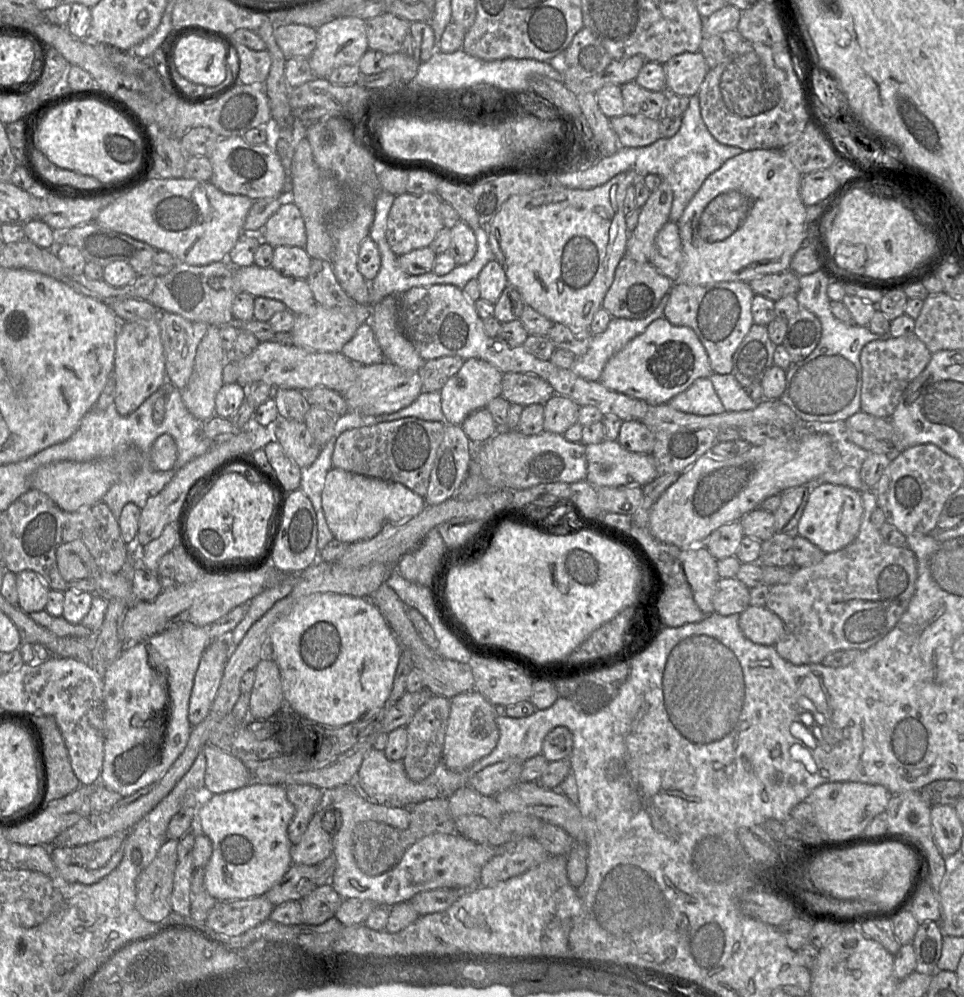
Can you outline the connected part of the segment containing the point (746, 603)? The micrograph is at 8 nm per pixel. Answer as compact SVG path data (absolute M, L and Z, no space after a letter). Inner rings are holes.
M720 578L712 602L716 614L741 614L750 606L750 589L736 578Z

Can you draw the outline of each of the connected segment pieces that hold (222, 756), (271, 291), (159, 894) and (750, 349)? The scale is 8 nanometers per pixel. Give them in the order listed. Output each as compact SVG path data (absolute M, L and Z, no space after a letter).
M209 744L201 752L207 759L205 786L214 794L235 790L251 782L250 772L239 758Z
M257 265L235 268L235 283L239 291L253 297L265 297L282 302L295 315L309 311L317 303L305 279L281 275L272 267Z
M168 839L136 881L135 906L144 919L160 922L172 912L171 893L179 839Z
M753 324L733 355L732 374L744 388L761 383L765 373L774 365L775 347L767 327Z

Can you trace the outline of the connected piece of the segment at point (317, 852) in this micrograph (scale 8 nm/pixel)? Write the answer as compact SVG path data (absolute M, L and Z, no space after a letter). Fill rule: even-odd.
M336 809L318 810L310 821L300 842L290 850L292 864L317 865L332 854L333 835L322 827L326 812Z

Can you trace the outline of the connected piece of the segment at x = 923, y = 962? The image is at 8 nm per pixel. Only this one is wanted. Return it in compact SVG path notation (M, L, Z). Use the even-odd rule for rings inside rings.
M925 921L919 924L912 941L916 957L916 972L933 975L942 954L943 932L939 922Z

